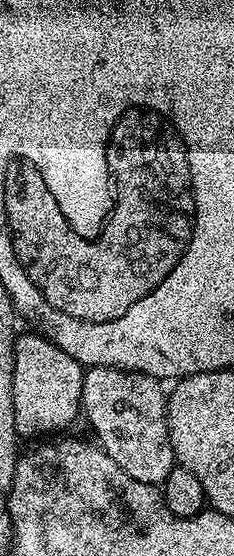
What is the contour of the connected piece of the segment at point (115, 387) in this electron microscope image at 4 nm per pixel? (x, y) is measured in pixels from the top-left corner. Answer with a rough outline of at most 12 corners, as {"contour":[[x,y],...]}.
{"contour":[[89,368],[81,407],[135,482],[175,466],[162,381]]}

